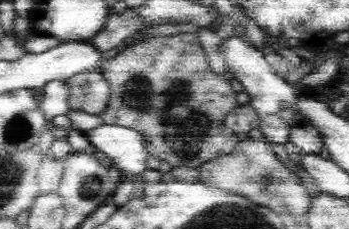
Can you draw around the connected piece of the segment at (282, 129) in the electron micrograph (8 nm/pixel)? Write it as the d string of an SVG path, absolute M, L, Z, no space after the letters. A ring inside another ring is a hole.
M231 37L224 39L220 48L231 78L236 78L244 85L245 92L250 95L250 106L260 118L259 129L266 141L272 143L288 143L290 128L296 125L295 108L299 101L298 91L286 83L283 76L276 75L265 55L255 49L245 38Z

